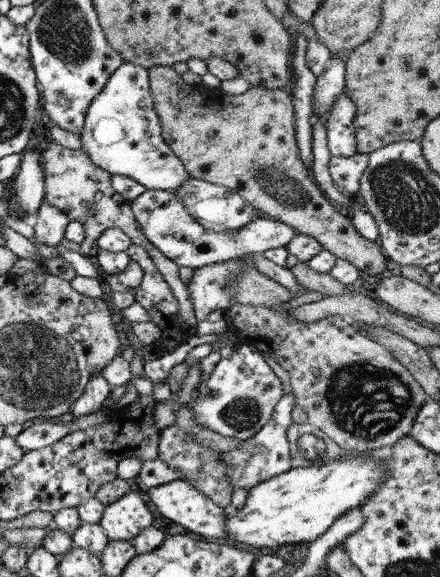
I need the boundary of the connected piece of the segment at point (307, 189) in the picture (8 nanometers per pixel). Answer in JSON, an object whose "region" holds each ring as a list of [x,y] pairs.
{"region":[[[153,66],[147,70],[147,76],[154,110],[161,126],[161,136],[190,177],[236,192],[241,200],[251,205],[254,216],[278,219],[297,233],[311,236],[322,249],[337,259],[353,264],[358,271],[375,276],[389,268],[388,260],[381,254],[377,241],[361,238],[355,232],[349,217],[341,216],[329,204],[323,193],[319,192],[319,186],[312,180],[310,171],[299,160],[293,136],[293,104],[287,92],[281,88],[252,87],[228,99],[228,95],[220,88],[209,89],[202,84],[185,84],[173,67]]]}

